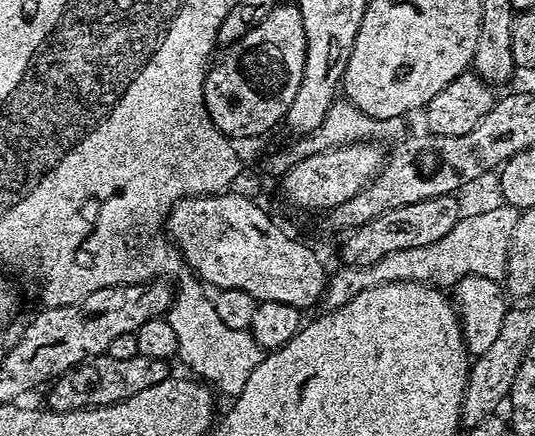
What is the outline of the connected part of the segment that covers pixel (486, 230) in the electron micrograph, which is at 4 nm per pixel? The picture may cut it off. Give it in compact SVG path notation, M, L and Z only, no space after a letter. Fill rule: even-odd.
M504 203L499 209L461 218L451 232L429 245L429 263L409 263L409 278L414 283L427 283L439 289L451 289L465 276L504 280L507 249L519 215L518 208Z

